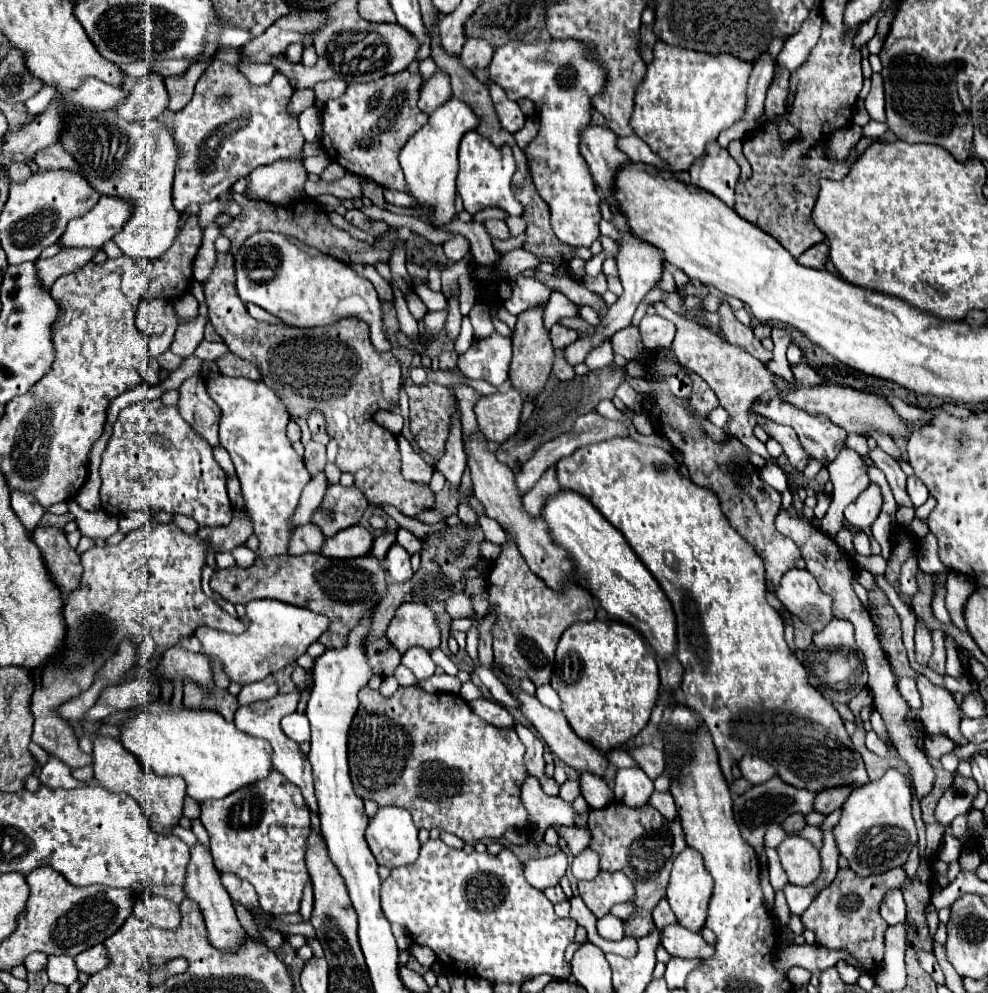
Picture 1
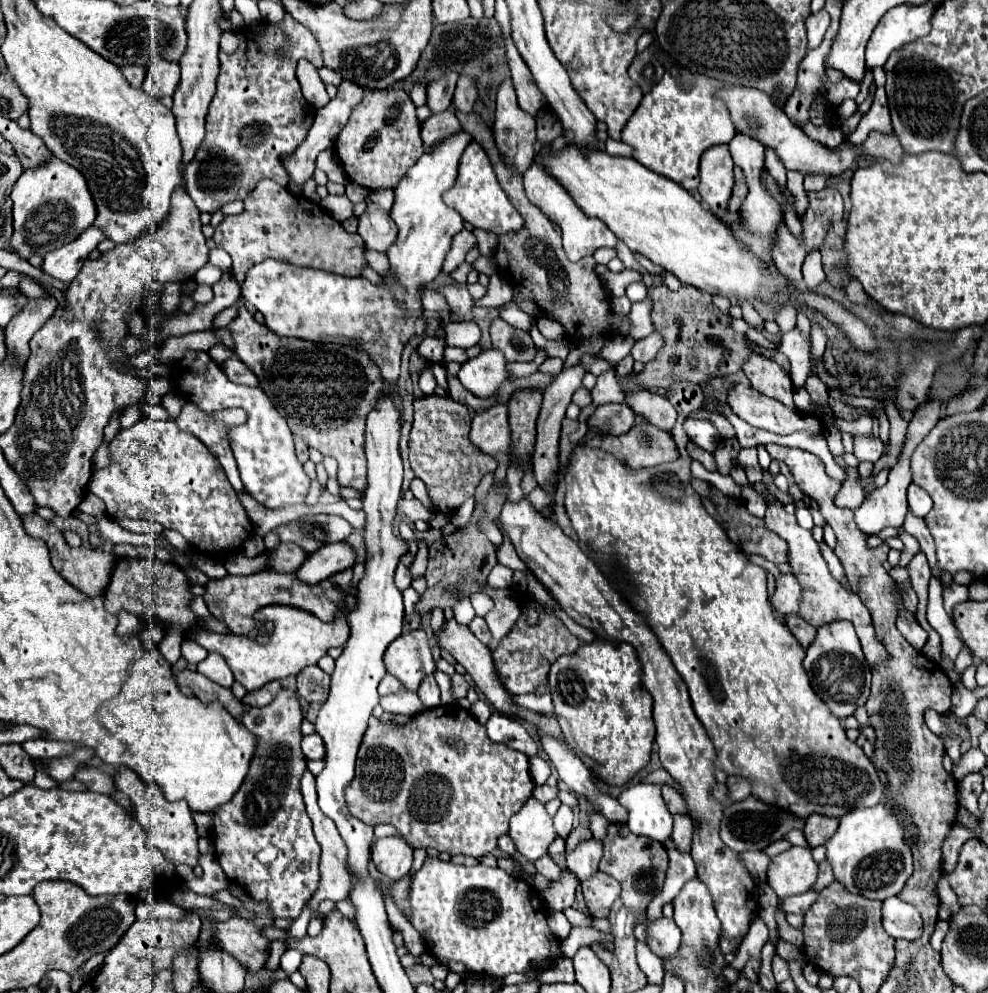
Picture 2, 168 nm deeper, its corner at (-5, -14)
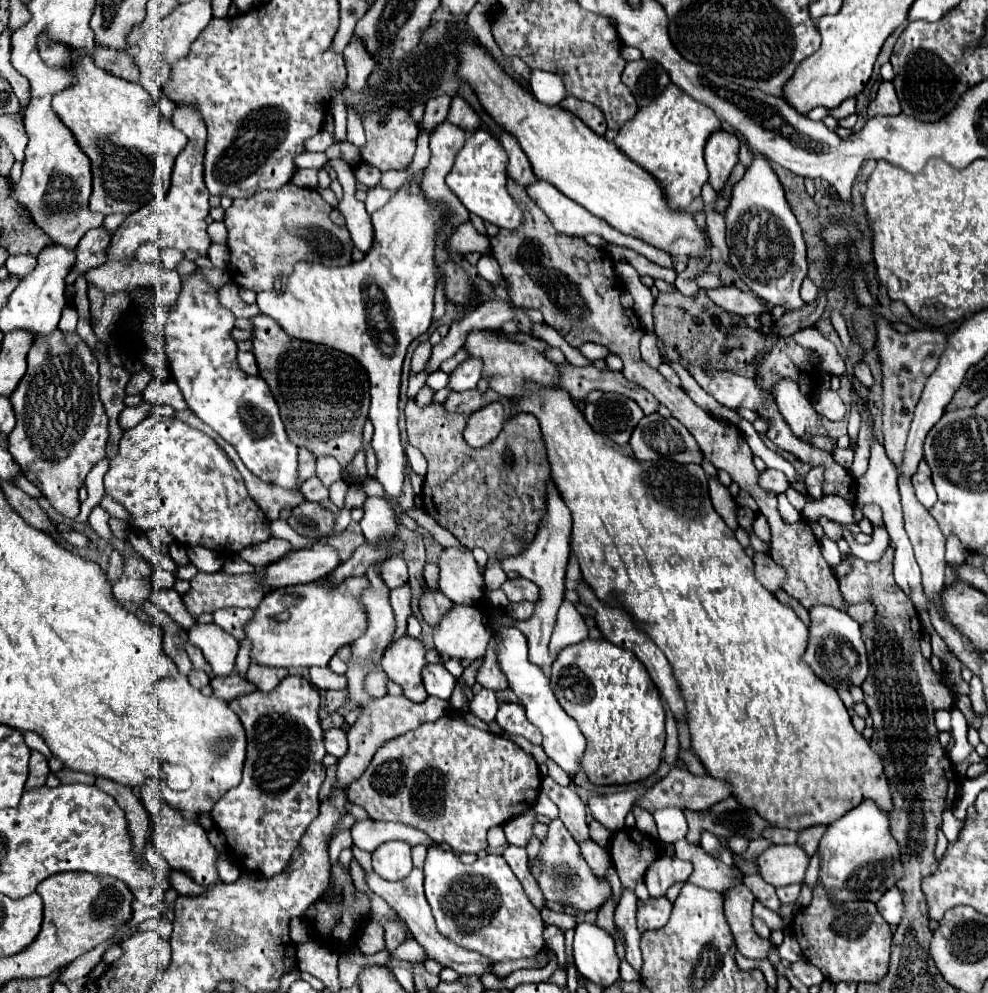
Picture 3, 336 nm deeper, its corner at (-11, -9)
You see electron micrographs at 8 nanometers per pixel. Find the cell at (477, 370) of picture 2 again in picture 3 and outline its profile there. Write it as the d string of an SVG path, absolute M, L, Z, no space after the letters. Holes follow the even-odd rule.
M467 358L465 362L461 362L453 370L449 388L459 390L459 392L469 390L469 388L475 388L477 382L481 380L481 372L483 372L483 360L481 358Z

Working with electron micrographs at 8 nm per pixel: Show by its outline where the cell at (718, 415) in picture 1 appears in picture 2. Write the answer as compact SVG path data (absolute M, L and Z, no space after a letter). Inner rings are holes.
M688 418L683 426L691 441L710 453L715 451L719 443L719 433L710 421Z

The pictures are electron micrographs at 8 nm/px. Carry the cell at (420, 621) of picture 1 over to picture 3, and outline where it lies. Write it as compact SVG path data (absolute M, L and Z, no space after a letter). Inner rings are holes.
M405 634L399 640L391 642L381 660L387 676L397 682L403 688L405 696L413 702L423 702L427 698L421 678L421 670L423 666L427 666L425 652L427 650L421 640Z

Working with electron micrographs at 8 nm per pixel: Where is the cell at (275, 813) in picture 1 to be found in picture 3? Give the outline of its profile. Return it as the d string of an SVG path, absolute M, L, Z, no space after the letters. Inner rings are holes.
M287 676L275 690L267 692L251 692L245 696L235 698L229 702L231 710L241 718L245 732L247 732L247 760L243 768L243 780L239 786L231 788L211 810L213 822L225 834L229 852L233 860L249 874L273 878L281 874L301 844L301 838L307 834L309 824L319 816L319 788L325 780L323 768L323 730L319 724L319 710L321 696L317 688L301 678L301 676Z

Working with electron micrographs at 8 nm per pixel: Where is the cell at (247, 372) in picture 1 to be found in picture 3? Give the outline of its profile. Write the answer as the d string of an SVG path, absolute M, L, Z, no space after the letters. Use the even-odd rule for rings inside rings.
M239 352L239 354L237 354L237 362L239 362L239 368L241 368L245 374L257 376L257 362L255 362L253 352Z

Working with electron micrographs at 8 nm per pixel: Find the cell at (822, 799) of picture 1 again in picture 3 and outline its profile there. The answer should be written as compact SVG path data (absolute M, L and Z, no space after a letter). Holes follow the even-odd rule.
M809 826L809 828L801 830L797 844L799 844L809 856L813 856L813 854L817 852L819 840L823 838L823 832L825 832L825 830L827 830L827 826Z

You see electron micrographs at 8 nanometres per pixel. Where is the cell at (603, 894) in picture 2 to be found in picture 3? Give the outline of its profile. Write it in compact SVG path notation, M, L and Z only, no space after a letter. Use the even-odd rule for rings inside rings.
M589 840L589 842L581 844L581 854L583 854L585 862L589 864L589 868L593 870L593 874L595 874L599 880L605 880L605 882L607 882L607 872L609 872L609 868L611 868L607 850Z

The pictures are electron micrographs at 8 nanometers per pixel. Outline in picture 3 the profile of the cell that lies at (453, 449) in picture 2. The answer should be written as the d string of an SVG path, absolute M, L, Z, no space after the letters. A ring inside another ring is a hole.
M411 398L405 408L405 418L407 418L409 444L419 448L429 464L425 484L423 484L423 494L421 494L429 516L439 526L453 532L457 540L463 542L467 548L479 546L487 554L495 552L497 548L503 548L507 556L519 554L521 544L527 546L533 540L545 510L545 484L549 478L549 462L545 456L545 446L543 446L537 418L527 412L511 416L505 422L501 434L493 440L493 444L483 448L467 446L467 442L463 440L465 416L447 412L443 404L431 402L419 408L415 404L415 398Z

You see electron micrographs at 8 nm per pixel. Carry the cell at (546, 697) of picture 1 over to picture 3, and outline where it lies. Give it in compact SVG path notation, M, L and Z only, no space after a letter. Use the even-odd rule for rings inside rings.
M483 688L479 694L475 694L473 700L469 702L469 712L487 724L495 719L497 711L497 692L487 690L487 688Z

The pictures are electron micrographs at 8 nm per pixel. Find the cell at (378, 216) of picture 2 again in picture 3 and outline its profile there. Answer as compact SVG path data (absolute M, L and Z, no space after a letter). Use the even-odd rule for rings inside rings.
M381 186L371 188L371 190L367 192L367 200L365 200L367 212L369 212L369 214L373 214L373 212L377 212L379 208L383 208L383 206L387 204L387 200L391 198L391 194L393 194L393 192L389 192L389 190L381 188Z

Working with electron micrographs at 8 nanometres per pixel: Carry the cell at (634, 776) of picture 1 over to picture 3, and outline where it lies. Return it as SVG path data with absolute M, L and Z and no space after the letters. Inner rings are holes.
M657 808L653 810L653 818L657 824L659 840L665 844L673 844L687 834L687 822L681 808Z

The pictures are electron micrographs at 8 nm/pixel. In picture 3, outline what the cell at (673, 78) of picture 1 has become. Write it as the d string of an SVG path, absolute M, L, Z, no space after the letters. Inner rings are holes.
M671 82L665 86L659 98L639 108L635 118L631 118L631 122L619 130L615 144L659 180L671 208L687 210L691 200L701 194L701 186L709 180L703 148L709 136L717 130L721 130L721 120L715 116L715 112L703 102L693 100Z

